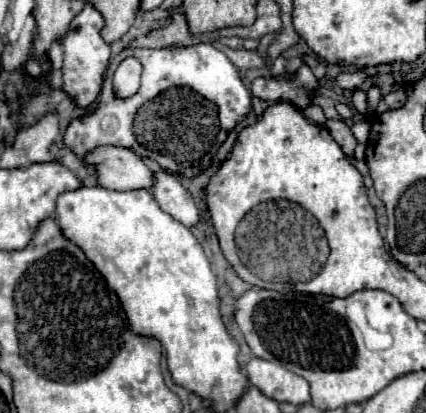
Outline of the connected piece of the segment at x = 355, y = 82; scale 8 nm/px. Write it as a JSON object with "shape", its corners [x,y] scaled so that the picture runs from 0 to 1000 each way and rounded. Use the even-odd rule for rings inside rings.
{"shape":[[[840,169],[831,179],[798,179],[793,184],[793,203],[798,213],[812,213],[812,218],[836,218],[845,213],[845,203],[864,189],[864,179],[854,169]]]}

